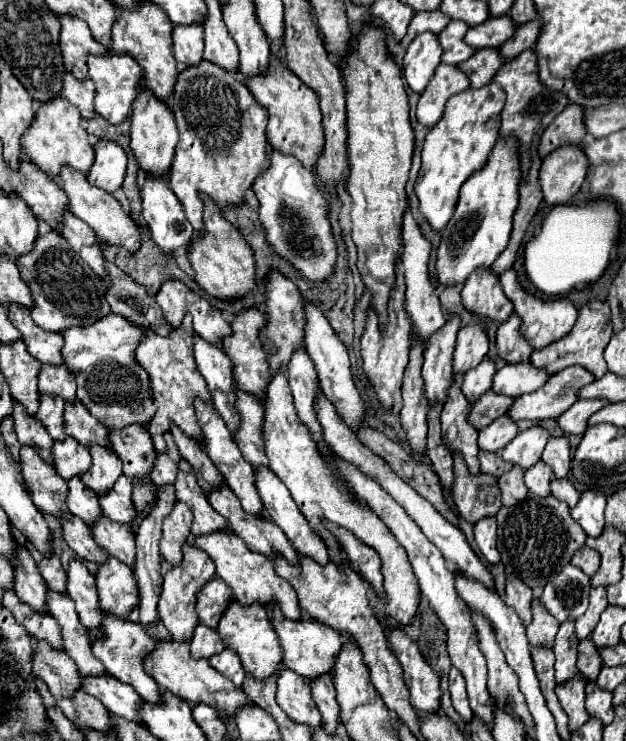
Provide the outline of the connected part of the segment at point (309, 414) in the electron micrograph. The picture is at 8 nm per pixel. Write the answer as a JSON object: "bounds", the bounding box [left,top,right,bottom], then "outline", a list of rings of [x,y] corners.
{"bounds":[287,348,323,442],"outline":[[[297,348],[293,352],[293,356],[287,364],[287,374],[289,374],[289,386],[293,392],[293,400],[295,400],[299,418],[303,420],[303,424],[309,428],[309,432],[313,434],[313,438],[317,442],[323,440],[323,432],[321,432],[321,426],[319,426],[315,410],[313,410],[313,398],[319,388],[319,378],[317,378],[317,372],[315,372],[313,362],[307,356],[305,348]]]}

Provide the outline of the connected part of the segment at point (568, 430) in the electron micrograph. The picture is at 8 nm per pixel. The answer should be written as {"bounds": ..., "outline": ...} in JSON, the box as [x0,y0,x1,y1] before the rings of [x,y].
{"bounds":[557,400,603,434],"outline":[[[581,400],[581,402],[575,402],[569,410],[565,410],[557,418],[557,426],[565,434],[583,434],[585,428],[587,428],[587,416],[591,416],[599,408],[603,408],[603,400]]]}

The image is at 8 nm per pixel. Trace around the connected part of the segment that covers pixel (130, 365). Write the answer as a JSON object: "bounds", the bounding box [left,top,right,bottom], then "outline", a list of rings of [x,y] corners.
{"bounds":[63,312,155,428],"outline":[[[111,312],[91,326],[63,330],[63,338],[63,362],[77,376],[77,396],[87,410],[107,428],[125,428],[135,422],[147,424],[147,416],[155,408],[151,408],[147,374],[135,364],[133,356],[133,348],[139,344],[139,328],[125,316]]]}

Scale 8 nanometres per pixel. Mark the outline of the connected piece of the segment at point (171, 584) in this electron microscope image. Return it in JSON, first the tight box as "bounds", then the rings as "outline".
{"bounds":[157,544,215,640],"outline":[[[185,544],[183,546],[183,562],[179,566],[171,566],[171,570],[163,576],[163,586],[161,586],[163,590],[159,596],[157,610],[159,610],[159,618],[167,626],[173,640],[183,640],[183,636],[191,638],[195,624],[199,624],[199,618],[195,612],[195,594],[207,580],[213,578],[213,574],[215,574],[213,560],[203,550]]]}

